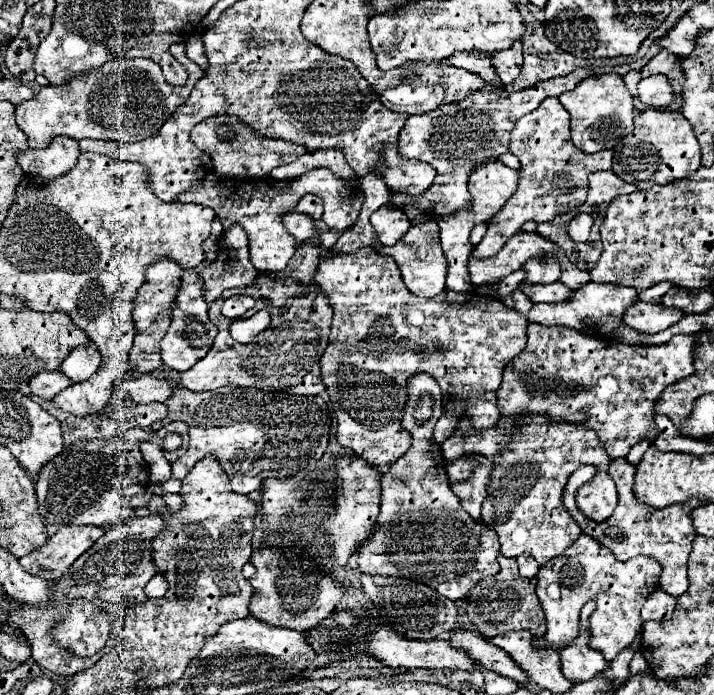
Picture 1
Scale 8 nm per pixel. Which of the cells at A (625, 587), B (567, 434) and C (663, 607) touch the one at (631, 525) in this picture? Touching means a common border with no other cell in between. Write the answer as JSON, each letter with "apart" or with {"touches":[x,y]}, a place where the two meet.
{"A":{"touches":[626,560]},"B":{"touches":[563,493]},"C":{"touches":[667,592]}}

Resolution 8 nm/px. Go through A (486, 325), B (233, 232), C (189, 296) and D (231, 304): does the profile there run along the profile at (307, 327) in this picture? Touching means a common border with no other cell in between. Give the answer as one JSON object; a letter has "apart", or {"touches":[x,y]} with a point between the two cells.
{"A":{"touches":[330,323]},"B":{"touches":[231,288]},"C":{"touches":[211,345]},"D":{"touches":[229,298]}}

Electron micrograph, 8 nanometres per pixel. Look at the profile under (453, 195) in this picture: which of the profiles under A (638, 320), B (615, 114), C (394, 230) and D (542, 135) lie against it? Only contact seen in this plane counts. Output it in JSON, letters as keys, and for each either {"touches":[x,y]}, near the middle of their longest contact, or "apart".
{"A":"apart","B":{"touches":[576,84]},"C":{"touches":[394,207]},"D":{"touches":[526,114]}}

